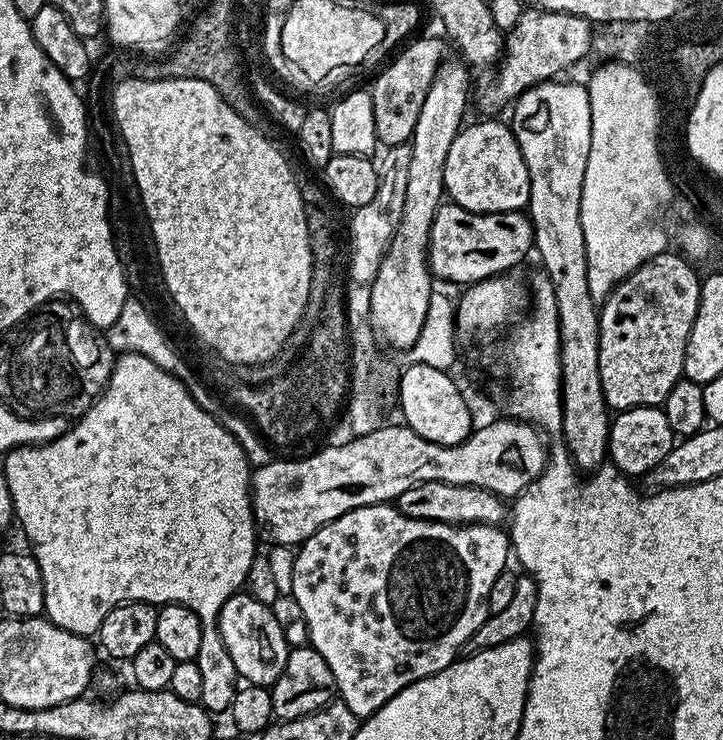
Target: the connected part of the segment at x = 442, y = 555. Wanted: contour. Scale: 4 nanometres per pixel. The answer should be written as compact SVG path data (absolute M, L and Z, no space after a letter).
M391 503L367 504L361 508L351 508L346 514L334 518L334 522L322 525L295 549L293 590L290 596L292 600L296 599L296 604L300 607L299 615L308 627L311 647L316 648L322 658L326 658L326 666L330 666L334 674L339 699L355 716L367 718L374 715L383 704L390 702L394 694L422 678L438 674L443 668L449 668L453 660L461 655L464 643L490 614L490 586L494 586L494 578L498 578L498 574L506 571L507 564L504 563L508 556L510 560L510 536L503 527L494 524L439 524L433 520L412 520Z

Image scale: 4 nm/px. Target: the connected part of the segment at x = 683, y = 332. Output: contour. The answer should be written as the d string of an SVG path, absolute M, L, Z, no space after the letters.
M666 250L638 266L638 270L634 270L617 284L599 305L598 374L604 403L617 413L625 412L627 408L654 408L663 405L666 394L674 390L674 386L684 375L686 342L698 310L702 280L699 275L696 277L695 270L691 268L693 265L683 255L673 252Z

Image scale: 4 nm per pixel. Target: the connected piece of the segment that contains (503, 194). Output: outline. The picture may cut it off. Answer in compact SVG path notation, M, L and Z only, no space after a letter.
M496 118L480 119L484 120L461 127L454 142L450 142L450 154L446 154L444 171L444 190L447 199L471 212L518 212L527 209L530 198L530 174L511 127L507 123L499 124Z

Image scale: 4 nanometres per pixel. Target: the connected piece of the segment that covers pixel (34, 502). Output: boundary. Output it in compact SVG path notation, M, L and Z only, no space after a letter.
M132 350L125 356L117 355L111 370L107 384L95 401L85 407L88 409L77 424L73 423L67 432L50 442L25 444L23 448L11 449L3 457L2 471L6 474L15 523L18 528L20 524L25 538L32 543L31 555L35 556L42 570L42 582L46 586L44 612L47 619L58 626L81 634L99 633L102 618L106 618L110 610L130 600L141 600L157 606L181 604L194 610L200 621L215 621L224 603L245 587L250 562L258 555L258 529L256 521L252 519L250 467L248 468L248 460L244 457L244 448L200 405L203 403L197 397L189 394L186 386L178 382L178 378L150 362L150 358L146 358L138 350Z

